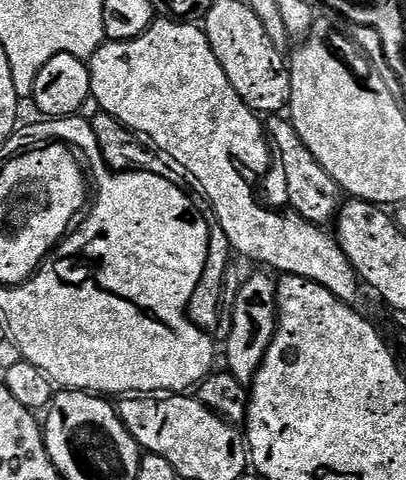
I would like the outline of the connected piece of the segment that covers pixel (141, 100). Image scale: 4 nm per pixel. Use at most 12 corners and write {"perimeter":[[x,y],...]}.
{"perimeter":[[199,24],[90,59],[91,100],[154,139],[237,254],[355,306],[321,226],[256,202],[274,153]]}

